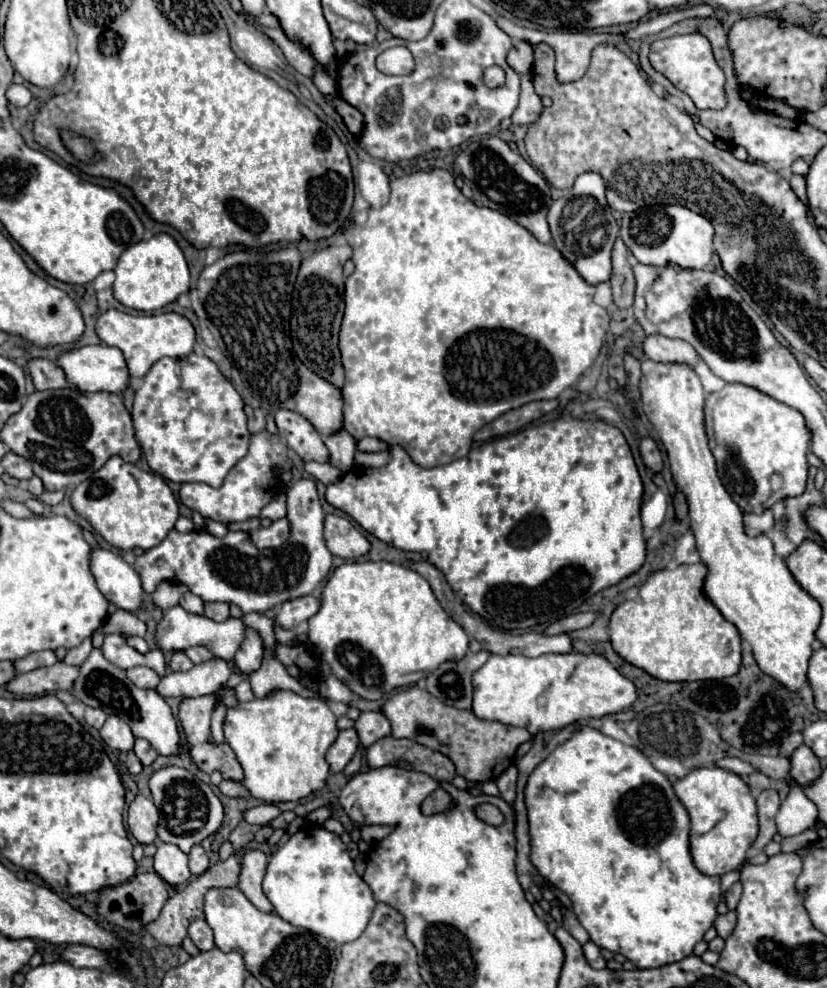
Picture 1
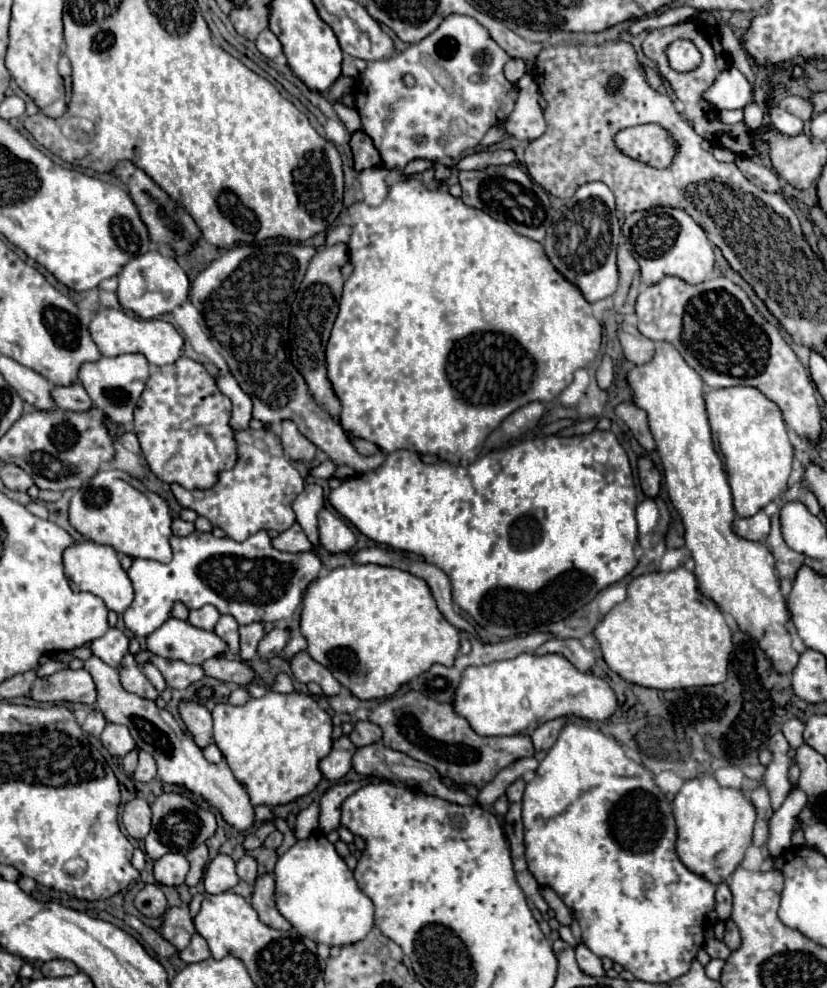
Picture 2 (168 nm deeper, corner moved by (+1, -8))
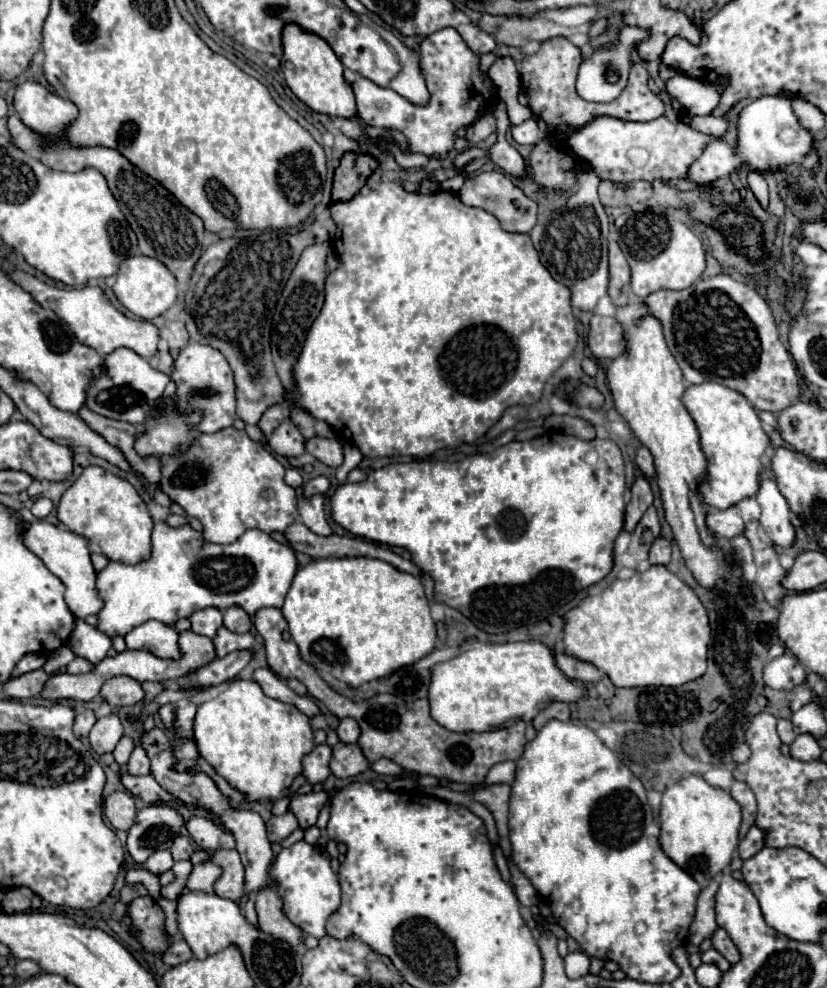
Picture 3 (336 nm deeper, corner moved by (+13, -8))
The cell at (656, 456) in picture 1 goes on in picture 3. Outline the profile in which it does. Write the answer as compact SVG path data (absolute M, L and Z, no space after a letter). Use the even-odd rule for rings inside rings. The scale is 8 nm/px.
M644 476L636 478L634 486L632 486L632 500L630 504L626 506L626 522L624 522L624 530L632 532L638 524L638 520L642 518L642 514L646 512L646 508L652 504L654 496L652 496L652 490L650 490L650 484Z

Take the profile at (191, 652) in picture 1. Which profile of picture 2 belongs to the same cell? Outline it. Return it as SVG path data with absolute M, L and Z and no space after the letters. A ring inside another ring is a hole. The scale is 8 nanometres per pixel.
M210 658L202 664L206 676L234 682L234 684L256 684L256 672L248 662L242 660L226 660L226 658Z

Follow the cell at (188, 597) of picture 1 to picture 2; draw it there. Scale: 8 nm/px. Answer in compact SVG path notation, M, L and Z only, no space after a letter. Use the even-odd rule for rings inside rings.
M204 606L198 610L190 610L188 622L196 628L202 628L202 630L214 630L218 618L220 618L220 612L214 606Z

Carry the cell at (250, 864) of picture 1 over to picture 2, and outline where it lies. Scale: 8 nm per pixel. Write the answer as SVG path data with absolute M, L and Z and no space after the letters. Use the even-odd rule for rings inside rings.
M264 874L256 880L254 894L252 894L252 906L266 926L276 928L276 930L292 928L292 924L278 912L278 908L274 904L274 876Z

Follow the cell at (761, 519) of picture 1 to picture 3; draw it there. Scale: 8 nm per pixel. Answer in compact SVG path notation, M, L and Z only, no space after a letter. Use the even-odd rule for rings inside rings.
M734 506L728 508L728 510L710 512L706 516L706 524L714 532L714 536L722 542L728 542L734 536L740 536L744 532L744 526L746 526L738 508L734 508Z

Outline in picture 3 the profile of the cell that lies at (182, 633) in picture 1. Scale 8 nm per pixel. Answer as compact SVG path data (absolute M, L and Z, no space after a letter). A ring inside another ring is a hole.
M148 620L124 636L130 650L146 650L164 660L180 660L184 656L178 646L178 638L180 634L172 626L158 620Z

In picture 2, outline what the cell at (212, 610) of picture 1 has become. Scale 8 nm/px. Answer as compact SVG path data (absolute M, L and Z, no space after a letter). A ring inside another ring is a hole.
M224 614L224 616L218 620L214 632L228 644L228 652L230 652L230 654L238 654L238 652L240 652L238 622L236 622L230 614Z

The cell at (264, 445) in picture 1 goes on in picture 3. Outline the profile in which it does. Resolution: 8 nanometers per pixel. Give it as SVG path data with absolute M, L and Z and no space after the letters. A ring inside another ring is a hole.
M222 428L214 434L198 434L196 444L180 458L162 458L162 492L170 496L172 502L180 504L188 516L194 516L204 526L204 540L214 544L232 544L246 530L256 528L266 534L284 532L296 516L296 488L284 482L284 466L262 446L248 438L244 430Z

